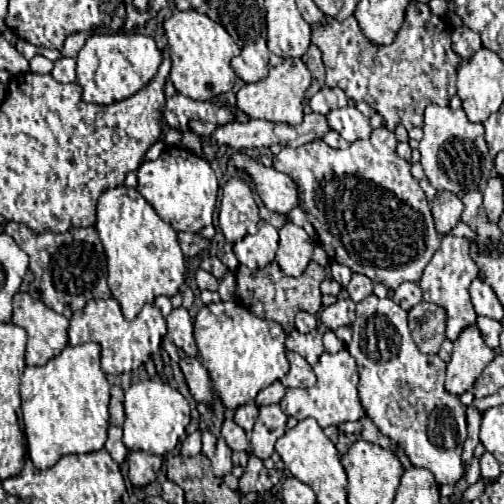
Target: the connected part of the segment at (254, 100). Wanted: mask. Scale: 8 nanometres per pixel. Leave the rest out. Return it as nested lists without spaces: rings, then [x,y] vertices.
[[[284,59],[282,65],[276,65],[270,69],[270,75],[258,83],[244,85],[236,93],[236,105],[244,113],[248,113],[252,119],[266,119],[274,123],[288,123],[298,125],[302,121],[302,97],[306,89],[312,83],[312,73],[304,65],[302,59]]]

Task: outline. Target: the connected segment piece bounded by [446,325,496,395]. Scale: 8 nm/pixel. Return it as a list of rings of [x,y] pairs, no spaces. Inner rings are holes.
[[[466,325],[460,337],[454,341],[452,359],[446,369],[446,389],[454,395],[462,395],[472,389],[482,369],[496,357],[496,351],[484,345],[478,325]]]

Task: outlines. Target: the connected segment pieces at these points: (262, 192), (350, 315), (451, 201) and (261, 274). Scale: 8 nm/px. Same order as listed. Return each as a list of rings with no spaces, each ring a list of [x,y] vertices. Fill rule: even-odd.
[[[244,153],[234,155],[230,159],[230,165],[242,167],[244,171],[248,171],[248,175],[256,183],[256,191],[258,191],[260,199],[264,201],[264,205],[270,211],[276,211],[276,213],[288,217],[288,213],[294,207],[298,207],[296,183],[286,173],[280,173],[274,167],[264,167],[262,163],[250,159]]]
[[[344,299],[344,301],[336,301],[334,305],[324,307],[324,311],[320,313],[320,319],[332,331],[342,327],[342,325],[354,323],[354,319],[356,319],[356,315],[354,315],[354,301],[352,299]]]
[[[442,191],[436,193],[436,197],[430,201],[430,209],[436,221],[436,231],[442,235],[448,233],[460,221],[462,201],[452,191]]]
[[[270,263],[264,269],[248,269],[246,265],[240,265],[240,269],[236,271],[236,295],[240,295],[240,303],[244,307],[248,307],[254,315],[262,317],[262,319],[272,319],[276,323],[280,323],[286,331],[290,331],[294,327],[294,317],[298,311],[308,311],[312,315],[318,313],[318,309],[322,307],[322,293],[320,293],[320,283],[326,279],[326,271],[324,267],[320,267],[318,263],[310,263],[304,271],[304,275],[296,277],[288,277],[280,271],[278,263]]]

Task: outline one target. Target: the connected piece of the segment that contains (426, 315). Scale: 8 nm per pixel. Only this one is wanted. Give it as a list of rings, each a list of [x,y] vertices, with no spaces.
[[[422,301],[420,305],[408,311],[408,323],[410,323],[410,331],[418,349],[422,353],[438,353],[440,343],[446,339],[444,337],[444,325],[446,325],[444,309],[440,309],[440,305]]]

